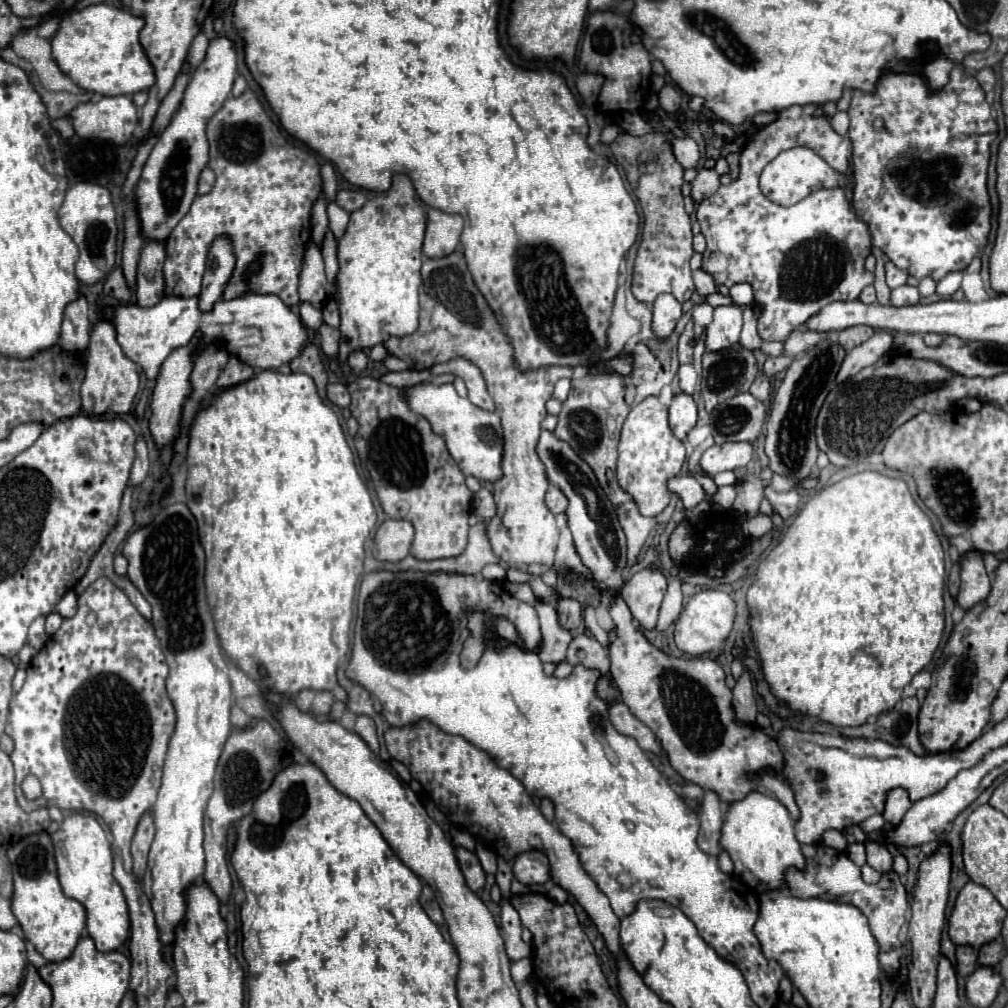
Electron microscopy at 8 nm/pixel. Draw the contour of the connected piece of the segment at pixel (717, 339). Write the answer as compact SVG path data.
M738 304L714 308L714 318L706 326L706 350L718 352L740 340L742 308Z

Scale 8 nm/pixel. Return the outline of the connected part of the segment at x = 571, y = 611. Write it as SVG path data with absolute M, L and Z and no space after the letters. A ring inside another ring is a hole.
M562 598L558 602L558 620L564 628L576 630L584 622L584 608L574 598Z

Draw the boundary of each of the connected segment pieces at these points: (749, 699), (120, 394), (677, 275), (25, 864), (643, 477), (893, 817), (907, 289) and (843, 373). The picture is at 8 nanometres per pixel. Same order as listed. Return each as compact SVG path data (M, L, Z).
M744 666L744 672L742 672L742 676L738 678L738 682L734 686L734 710L736 710L738 720L742 720L746 724L754 724L758 708L756 708L752 678L750 678L746 666Z
M98 320L92 326L90 346L86 354L86 376L82 382L82 410L88 416L104 416L108 412L112 414L126 414L132 408L134 396L138 392L140 374L136 364L124 356L120 344L116 342L114 326L106 320Z
M654 130L644 136L632 136L628 132L620 132L618 138L610 144L612 154L624 168L628 182L634 194L640 200L644 210L644 234L642 244L634 262L634 278L632 292L636 300L644 304L652 304L658 294L670 292L678 302L690 300L694 288L690 258L694 254L692 248L692 228L690 216L684 212L682 200L682 174L684 168L678 164L668 134L664 130Z
M40 832L22 838L18 844L8 848L8 860L14 874L12 912L22 926L24 938L32 942L34 948L50 962L68 958L86 926L86 912L80 902L64 896L58 884L50 836L46 832Z
M648 396L646 400L636 404L622 426L616 476L620 488L632 496L642 516L646 518L658 516L670 504L668 480L680 476L684 460L686 460L686 448L672 434L668 426L668 408L660 404L656 396Z
M894 788L894 792L886 794L886 806L884 806L884 814L882 816L888 822L898 824L910 806L912 806L910 804L910 796L906 796L906 792L902 792L902 788Z
M904 284L904 286L892 290L890 304L892 306L908 306L908 304L918 304L918 300L920 300L918 288L910 286L910 284Z
M876 332L870 340L852 348L842 362L842 368L838 372L838 382L844 382L846 378L858 374L862 368L876 364L886 352L894 348L894 338L896 336L892 332Z

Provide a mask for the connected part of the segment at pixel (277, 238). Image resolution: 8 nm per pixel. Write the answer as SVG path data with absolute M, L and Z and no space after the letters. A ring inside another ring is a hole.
M250 88L242 96L230 96L224 102L224 106L208 120L206 136L210 144L208 166L214 170L216 182L208 194L194 198L190 212L178 222L178 226L172 230L166 242L168 254L164 262L164 282L166 282L164 292L170 296L182 296L182 298L198 296L202 274L206 268L208 246L214 240L214 236L228 234L234 242L236 270L224 290L224 300L234 300L244 292L256 292L256 294L276 294L288 306L298 304L300 302L298 278L302 270L302 254L306 244L310 242L310 208L322 190L320 162L312 160L308 152L304 154L302 148L290 144L290 140L280 130L280 126L276 126L268 116L268 112L262 108L256 92ZM260 252L264 254L260 258L262 270L252 274L250 280L246 282L242 276Z

